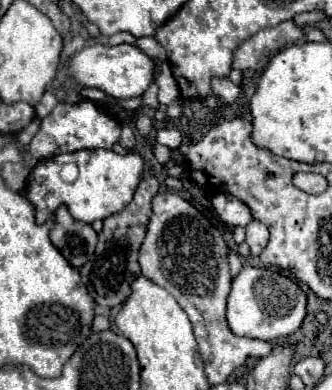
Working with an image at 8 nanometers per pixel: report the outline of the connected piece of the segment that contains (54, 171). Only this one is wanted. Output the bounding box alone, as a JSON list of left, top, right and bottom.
[22,150,144,224]

